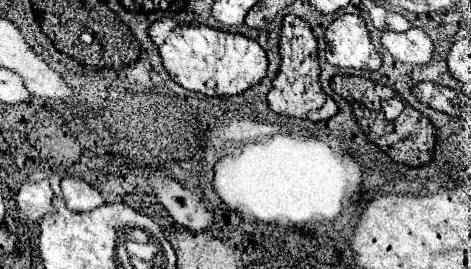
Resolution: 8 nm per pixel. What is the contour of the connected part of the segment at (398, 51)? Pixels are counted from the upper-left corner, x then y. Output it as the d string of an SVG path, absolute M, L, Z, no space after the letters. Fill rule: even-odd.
M413 27L405 33L387 31L381 35L381 45L401 63L423 65L431 61L433 41L421 27Z

